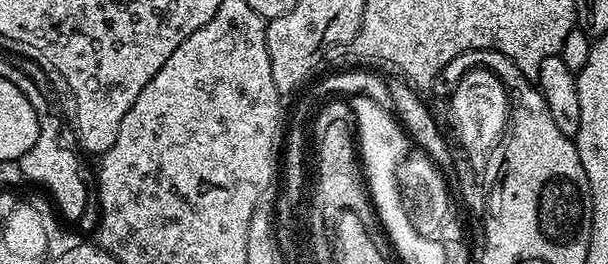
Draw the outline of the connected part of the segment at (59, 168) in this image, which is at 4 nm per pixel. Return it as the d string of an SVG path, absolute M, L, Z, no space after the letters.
M32 75L27 77L27 92L23 94L37 115L38 136L37 142L17 161L19 168L26 181L30 182L31 180L46 186L52 194L50 197L54 200L58 211L61 214L63 212L64 216L71 222L77 222L81 214L84 213L86 198L89 194L88 186L83 184L79 177L81 162L77 160L73 151L61 144L61 124L58 118L53 115L44 92Z

